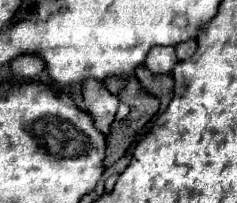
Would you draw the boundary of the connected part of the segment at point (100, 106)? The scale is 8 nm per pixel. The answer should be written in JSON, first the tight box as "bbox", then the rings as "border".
{"bbox":[82,80,118,134],"border":[[[88,80],[88,84],[82,86],[82,94],[84,94],[88,112],[94,116],[96,126],[104,134],[108,134],[110,124],[114,122],[114,116],[118,110],[118,98],[112,96],[104,84],[92,84],[92,80]]]}

